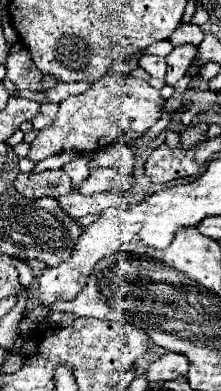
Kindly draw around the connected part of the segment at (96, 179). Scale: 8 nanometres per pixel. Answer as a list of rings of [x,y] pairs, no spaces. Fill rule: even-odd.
[[[108,167],[108,169],[90,171],[88,179],[76,191],[84,195],[92,195],[92,193],[110,191],[110,189],[130,189],[130,185],[132,185],[132,177],[124,177],[116,169]]]

